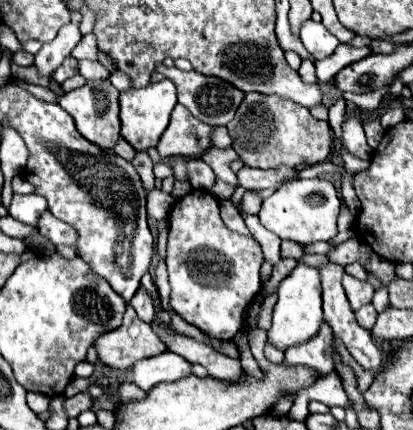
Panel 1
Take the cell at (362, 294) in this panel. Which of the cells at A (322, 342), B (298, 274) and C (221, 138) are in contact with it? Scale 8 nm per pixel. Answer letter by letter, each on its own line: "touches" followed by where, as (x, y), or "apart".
A: apart
B: apart
C: apart

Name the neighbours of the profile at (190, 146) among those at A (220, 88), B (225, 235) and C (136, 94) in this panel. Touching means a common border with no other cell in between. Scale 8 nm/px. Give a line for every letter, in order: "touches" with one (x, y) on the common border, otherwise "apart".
A: touches (194, 116)
B: apart
C: touches (167, 125)

